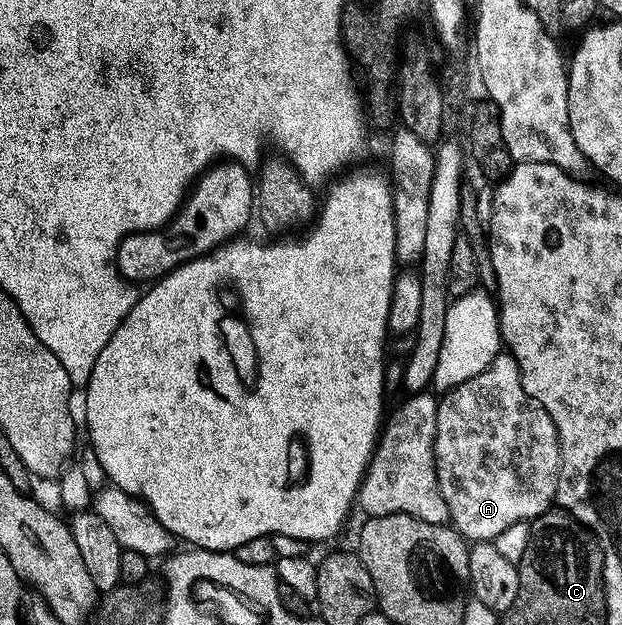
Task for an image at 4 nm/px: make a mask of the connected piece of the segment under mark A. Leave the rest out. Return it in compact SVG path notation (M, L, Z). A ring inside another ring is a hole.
M501 351L497 353L496 358L494 358L482 372L478 375L474 375L474 379L466 379L466 383L462 383L458 387L447 390L447 392L439 398L436 406L435 451L436 474L438 475L440 490L446 499L448 516L451 524L469 542L495 542L496 537L502 535L502 531L506 531L506 527L510 527L510 523L518 523L519 521L531 522L532 518L540 517L543 513L547 513L553 508L556 499L558 479L560 478L560 444L558 443L558 435L556 434L556 428L548 412L546 412L534 398L530 395L526 395L526 391L522 387L522 379L520 378L520 368L512 357L511 352Z

